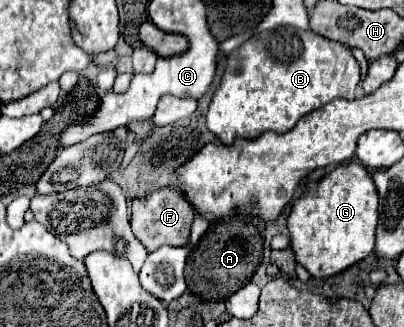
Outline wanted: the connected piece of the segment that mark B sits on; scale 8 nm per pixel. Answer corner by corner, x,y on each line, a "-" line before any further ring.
295,27
255,33
227,57
223,79
207,111
207,127
223,145
233,145
237,137
257,139
265,131
287,133
303,115
329,101
355,99
359,81
359,63
343,43

